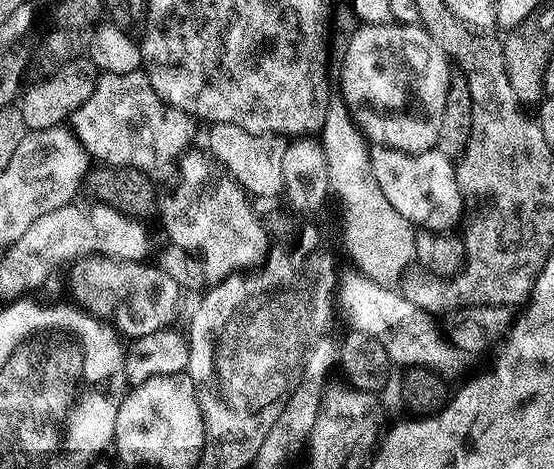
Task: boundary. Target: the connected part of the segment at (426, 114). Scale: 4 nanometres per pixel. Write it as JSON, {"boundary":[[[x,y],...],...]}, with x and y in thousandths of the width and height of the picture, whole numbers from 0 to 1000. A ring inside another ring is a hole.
{"boundary":[[[753,49],[653,51],[635,72],[612,134],[612,205],[626,220],[639,267],[673,309],[697,309],[729,326],[767,326],[787,311],[807,217],[814,132],[773,64]]]}

